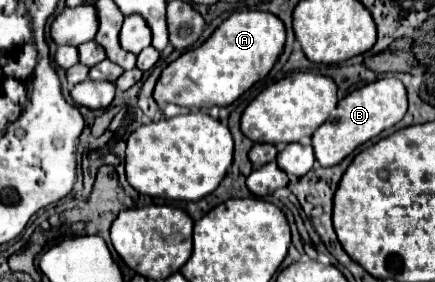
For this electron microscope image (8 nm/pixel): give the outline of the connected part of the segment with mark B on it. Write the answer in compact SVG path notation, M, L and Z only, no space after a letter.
M395 76L380 78L376 82L370 82L362 88L351 91L346 98L338 102L336 112L332 112L332 116L312 136L312 146L318 164L336 166L358 146L398 124L404 118L406 110L408 110L406 88Z

